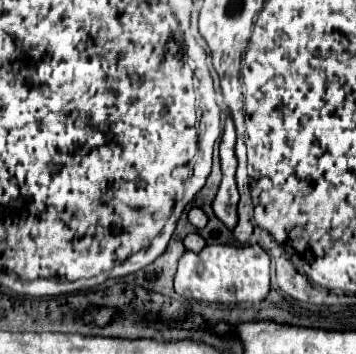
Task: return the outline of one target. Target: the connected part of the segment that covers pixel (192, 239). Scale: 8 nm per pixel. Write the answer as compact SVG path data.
M189 233L183 243L185 243L185 249L189 251L201 251L205 247L205 239L199 233Z

